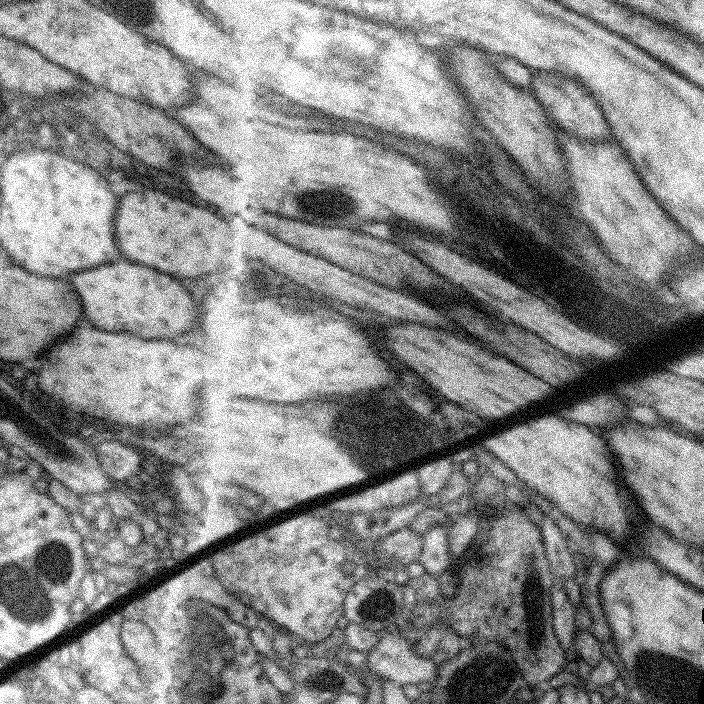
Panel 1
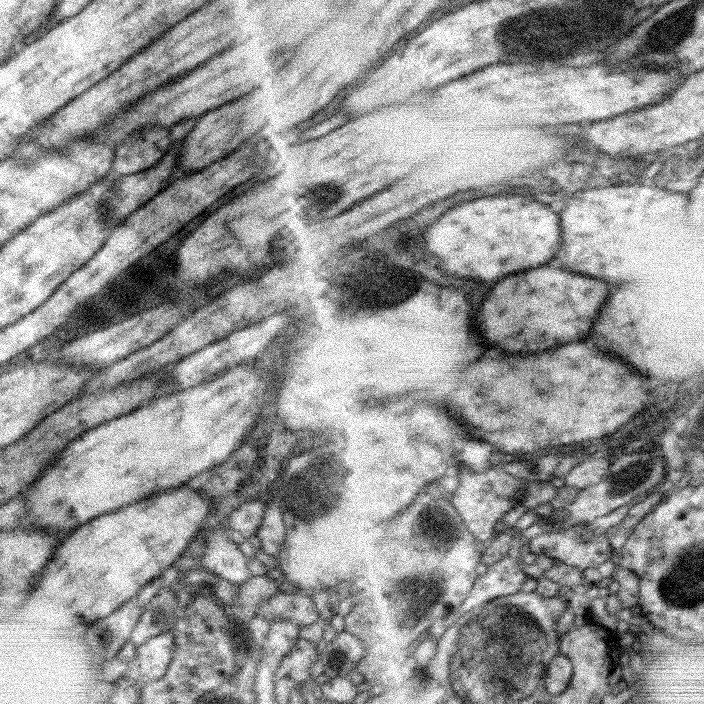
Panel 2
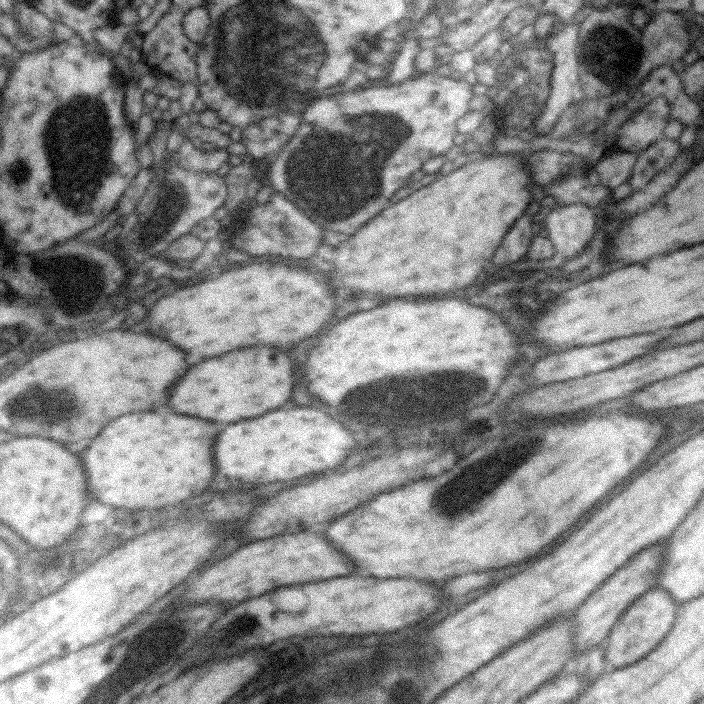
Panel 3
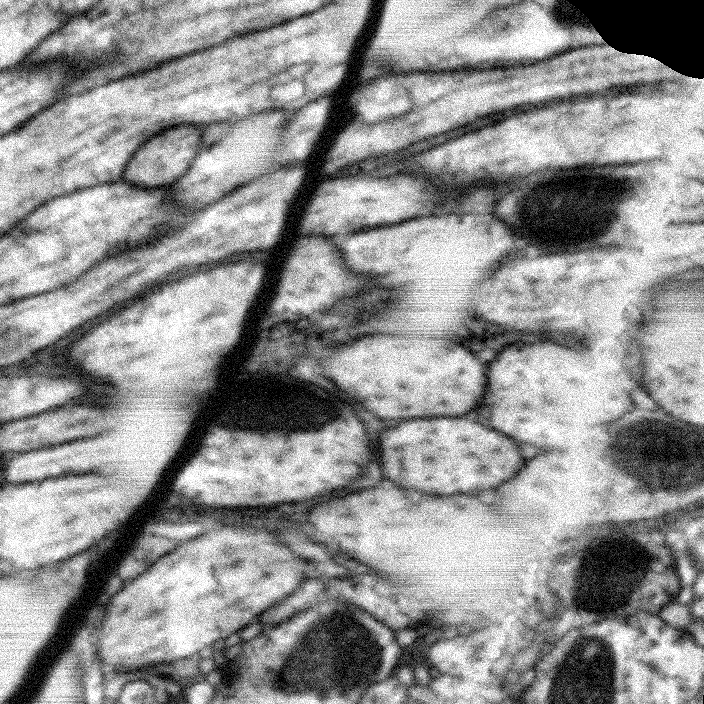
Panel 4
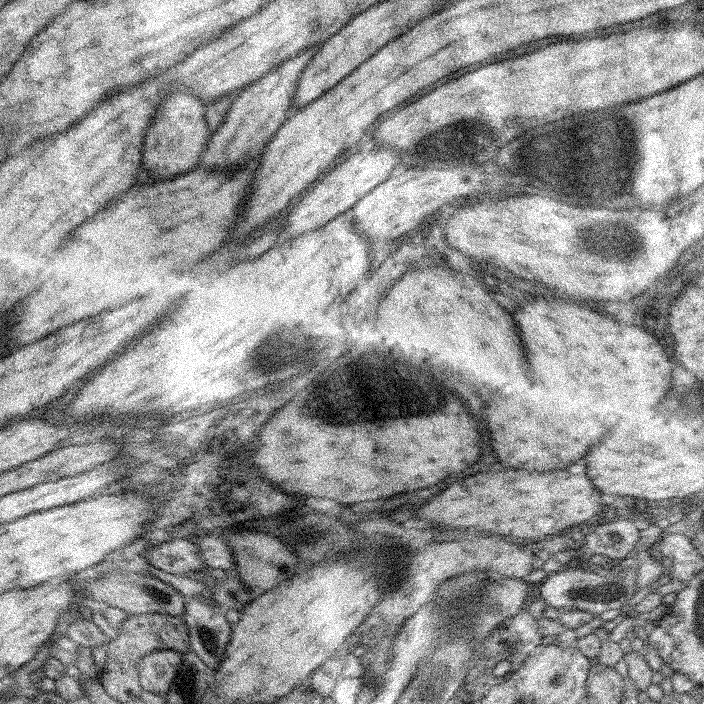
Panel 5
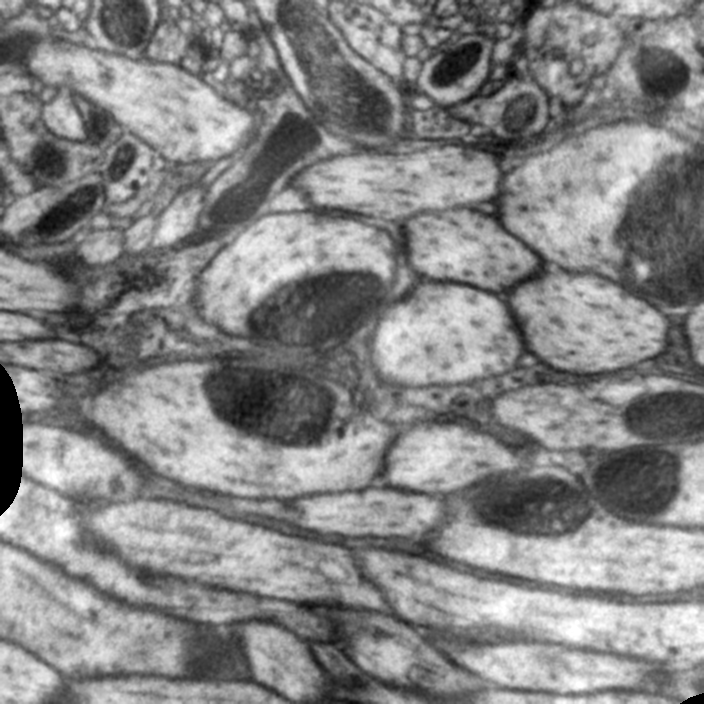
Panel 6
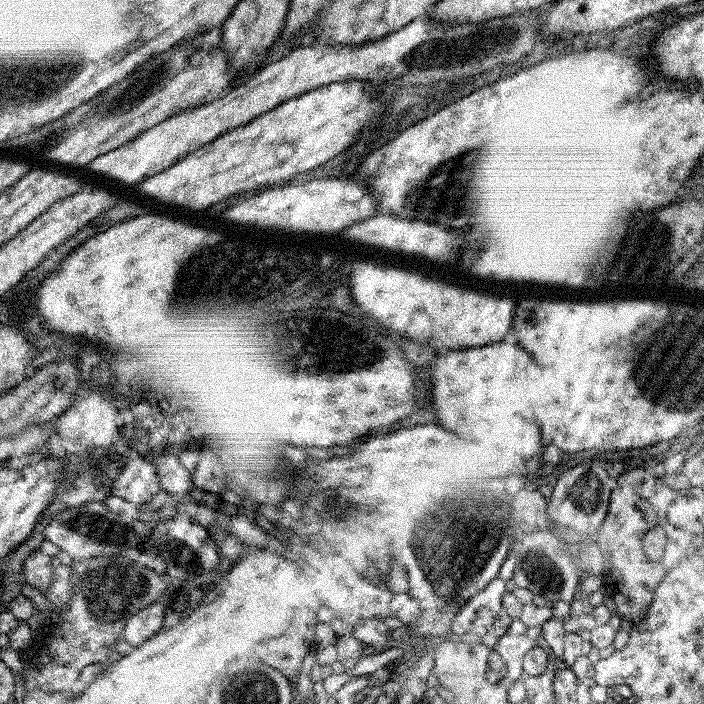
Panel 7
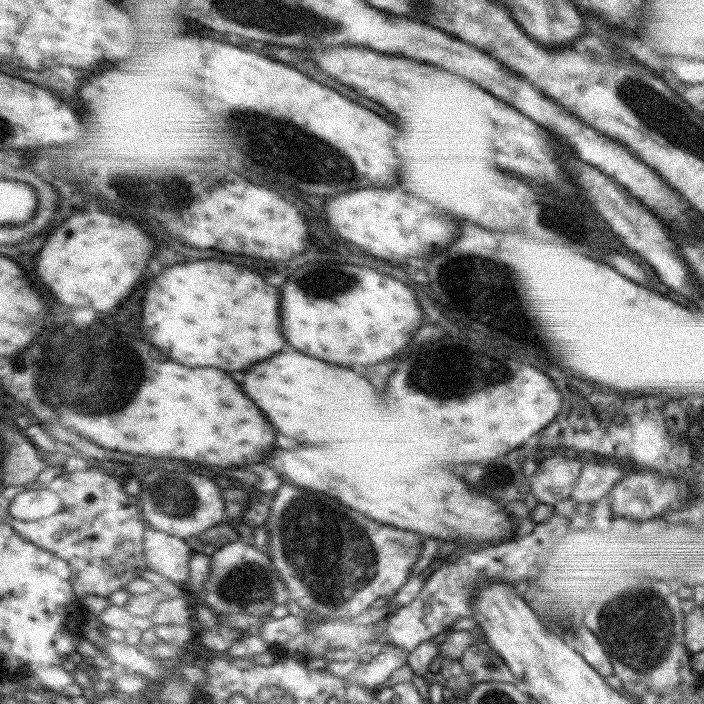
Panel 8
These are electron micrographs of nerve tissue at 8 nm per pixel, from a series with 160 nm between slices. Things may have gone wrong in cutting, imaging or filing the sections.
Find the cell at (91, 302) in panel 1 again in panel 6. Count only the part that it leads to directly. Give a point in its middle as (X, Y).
(469, 244)

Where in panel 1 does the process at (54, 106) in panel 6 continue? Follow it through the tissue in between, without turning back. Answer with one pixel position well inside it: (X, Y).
(562, 612)

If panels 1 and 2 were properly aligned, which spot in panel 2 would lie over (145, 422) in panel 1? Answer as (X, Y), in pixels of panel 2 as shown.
(558, 438)

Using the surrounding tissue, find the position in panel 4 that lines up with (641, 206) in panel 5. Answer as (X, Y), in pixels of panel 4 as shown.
(599, 256)

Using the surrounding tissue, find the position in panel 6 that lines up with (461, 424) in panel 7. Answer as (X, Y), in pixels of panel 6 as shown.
(406, 217)

